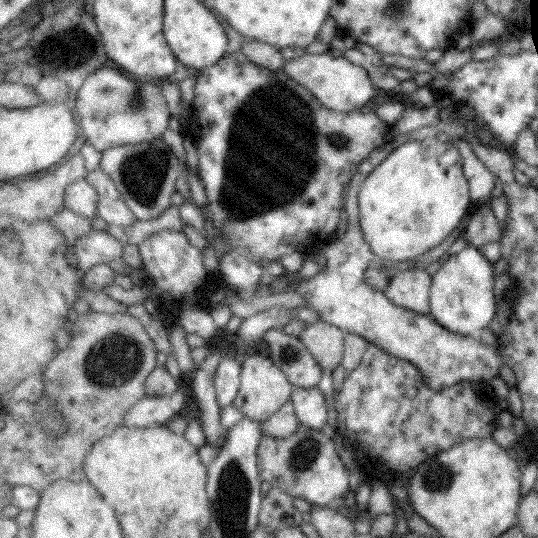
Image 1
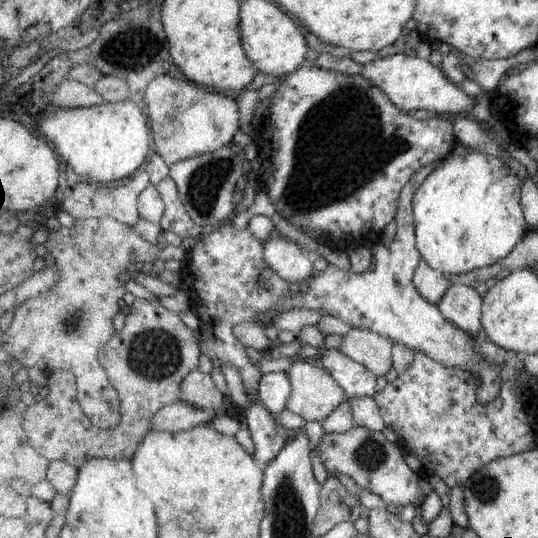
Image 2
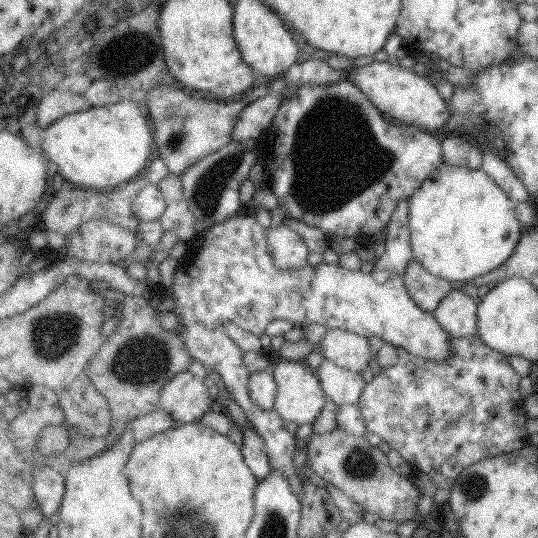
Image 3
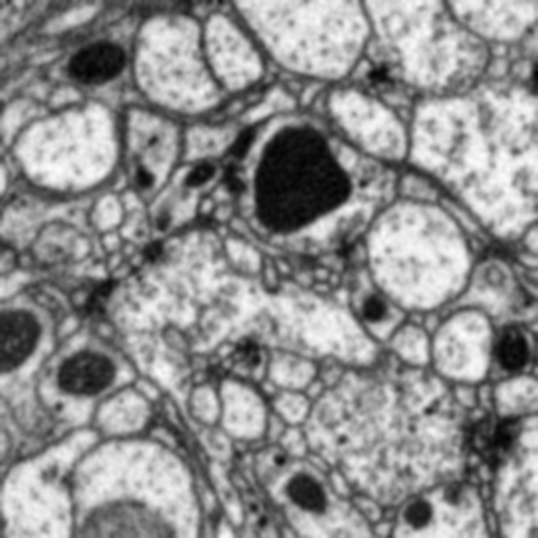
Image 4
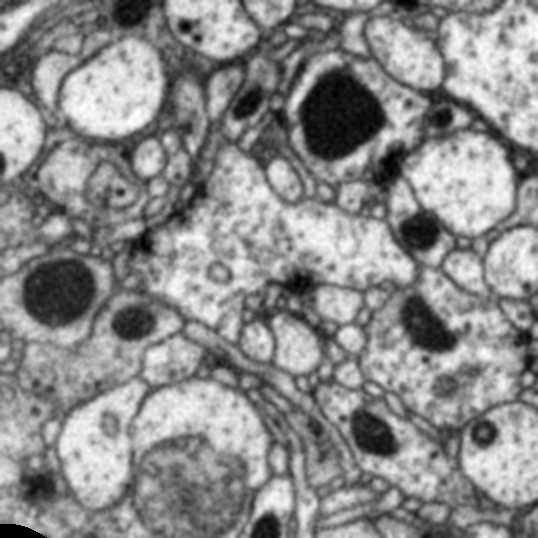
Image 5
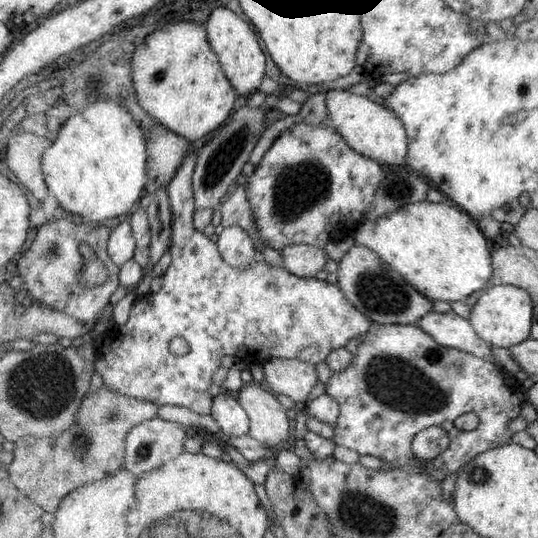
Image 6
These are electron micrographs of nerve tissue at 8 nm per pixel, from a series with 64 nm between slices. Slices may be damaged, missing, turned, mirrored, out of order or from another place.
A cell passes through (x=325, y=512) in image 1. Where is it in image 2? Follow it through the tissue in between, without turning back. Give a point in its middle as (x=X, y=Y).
(x=385, y=526)

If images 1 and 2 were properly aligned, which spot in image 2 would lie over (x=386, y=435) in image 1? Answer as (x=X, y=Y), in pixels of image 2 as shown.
(x=438, y=443)

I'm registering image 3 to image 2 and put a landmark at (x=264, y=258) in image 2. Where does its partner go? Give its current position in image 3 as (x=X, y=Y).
(x=263, y=258)

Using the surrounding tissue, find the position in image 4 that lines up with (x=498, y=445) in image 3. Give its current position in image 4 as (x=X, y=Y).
(x=440, y=477)

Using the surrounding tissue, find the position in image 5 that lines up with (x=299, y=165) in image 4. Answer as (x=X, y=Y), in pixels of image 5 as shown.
(x=338, y=97)

